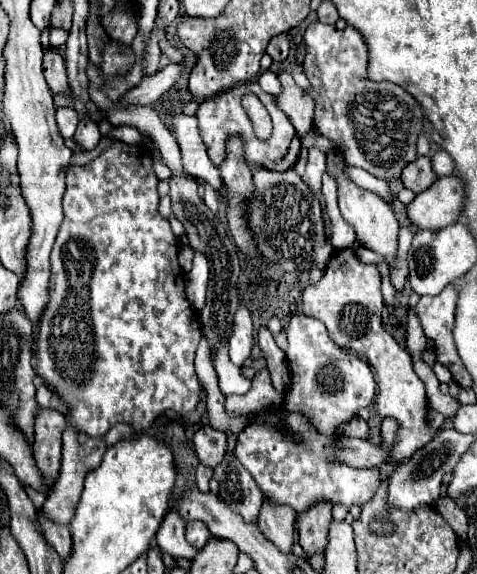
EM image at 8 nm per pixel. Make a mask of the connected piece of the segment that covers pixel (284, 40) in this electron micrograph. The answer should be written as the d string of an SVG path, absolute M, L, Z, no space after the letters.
M283 33L283 35L273 37L273 41L267 45L267 53L269 53L275 61L287 59L289 49L291 49L291 35L289 35L289 33L287 33L287 35Z

